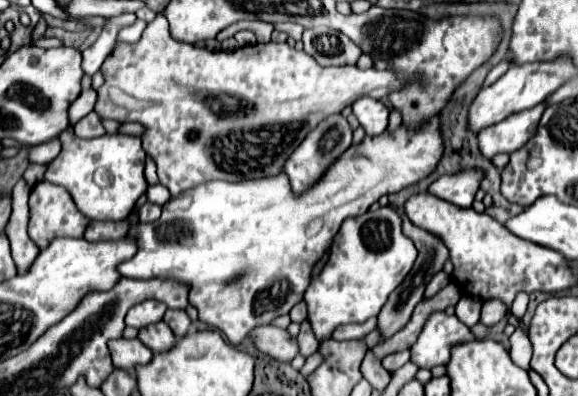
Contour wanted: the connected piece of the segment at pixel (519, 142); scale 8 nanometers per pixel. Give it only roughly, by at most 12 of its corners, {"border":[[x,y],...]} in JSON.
{"border":[[545,103],[481,129],[485,157],[513,153],[535,135]]}

